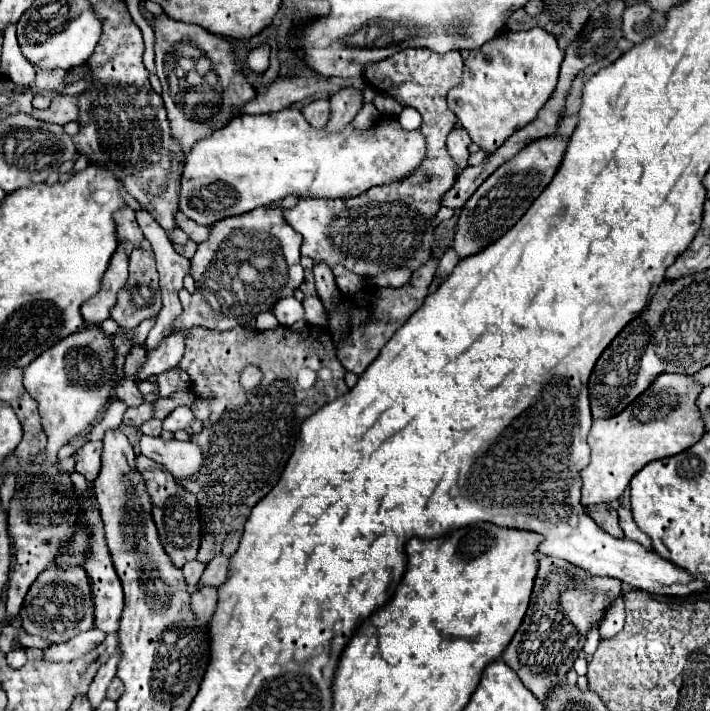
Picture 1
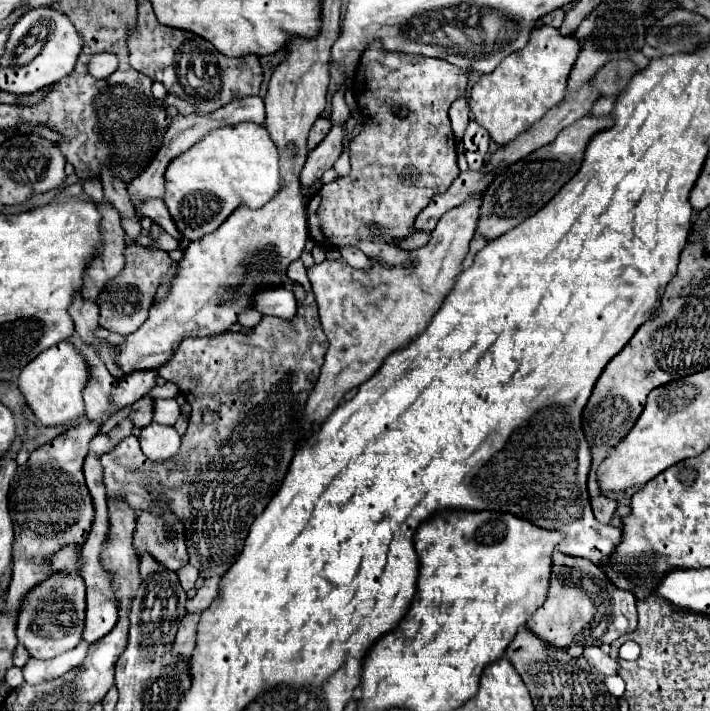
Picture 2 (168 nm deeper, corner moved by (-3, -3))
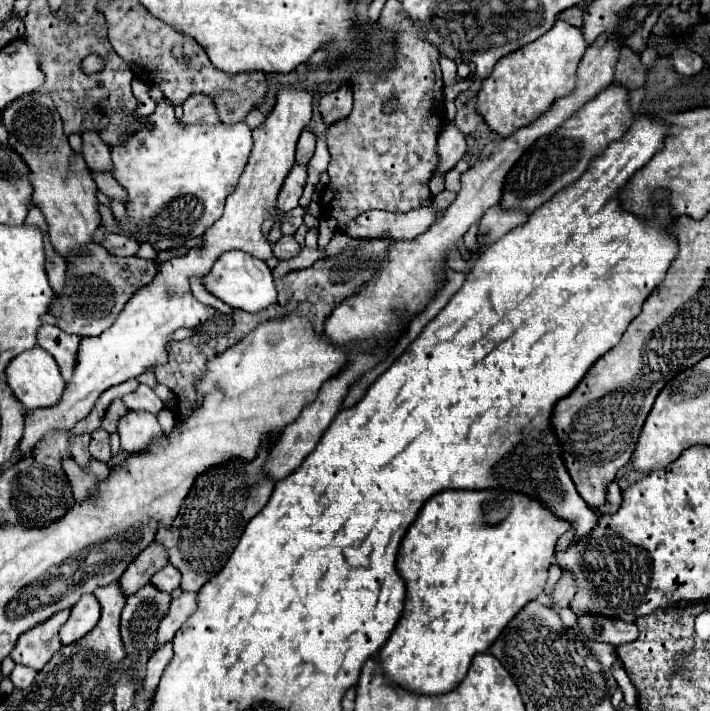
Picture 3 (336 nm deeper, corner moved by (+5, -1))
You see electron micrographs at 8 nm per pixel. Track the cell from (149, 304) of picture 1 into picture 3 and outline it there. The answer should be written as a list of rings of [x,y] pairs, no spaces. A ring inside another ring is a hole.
[[[89,242],[85,256],[73,256],[67,264],[67,290],[51,302],[49,312],[57,316],[61,330],[69,334],[93,336],[107,330],[139,286],[151,282],[157,262],[139,256],[115,256],[103,246]]]

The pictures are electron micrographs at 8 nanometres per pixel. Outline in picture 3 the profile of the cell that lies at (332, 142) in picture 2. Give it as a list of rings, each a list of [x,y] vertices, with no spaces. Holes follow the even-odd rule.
[[[297,164],[289,172],[289,176],[283,182],[283,188],[279,192],[279,210],[289,212],[299,204],[299,198],[301,198],[303,188],[305,188],[305,180],[307,180],[307,166]]]

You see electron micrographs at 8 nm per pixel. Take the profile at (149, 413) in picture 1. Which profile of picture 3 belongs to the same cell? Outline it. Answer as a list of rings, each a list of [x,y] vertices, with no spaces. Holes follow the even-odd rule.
[[[99,428],[95,430],[95,434],[91,434],[91,444],[89,444],[89,452],[93,458],[107,462],[107,458],[111,458],[111,446],[109,446],[109,432]]]

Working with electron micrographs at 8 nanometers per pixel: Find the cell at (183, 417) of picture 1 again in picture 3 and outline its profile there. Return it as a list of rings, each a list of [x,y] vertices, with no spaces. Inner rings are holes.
[[[141,384],[133,394],[127,394],[127,398],[123,402],[127,402],[127,406],[131,410],[151,412],[155,416],[165,408],[165,404],[157,398],[157,394],[149,386],[145,386],[145,384]]]

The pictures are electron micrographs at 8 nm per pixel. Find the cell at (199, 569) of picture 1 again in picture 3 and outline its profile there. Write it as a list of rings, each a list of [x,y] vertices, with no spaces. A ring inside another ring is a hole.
[[[169,564],[167,568],[159,570],[153,578],[151,578],[151,584],[155,584],[159,590],[165,590],[165,592],[173,592],[175,588],[179,588],[181,584],[181,572]]]

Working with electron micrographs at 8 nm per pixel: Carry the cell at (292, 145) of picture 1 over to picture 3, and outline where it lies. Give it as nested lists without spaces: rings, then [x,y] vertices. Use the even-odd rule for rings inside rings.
[[[165,98],[157,102],[155,112],[147,118],[149,128],[143,130],[143,134],[135,134],[127,146],[119,146],[119,150],[111,150],[113,160],[113,178],[127,190],[129,204],[127,212],[137,222],[135,226],[123,226],[129,236],[133,236],[139,242],[149,240],[157,244],[159,250],[169,248],[171,244],[181,244],[191,238],[199,238],[213,222],[217,222],[223,216],[225,198],[235,190],[239,184],[239,178],[247,166],[249,154],[253,148],[252,130],[247,124],[193,124],[193,126],[179,126],[175,118],[175,108]]]

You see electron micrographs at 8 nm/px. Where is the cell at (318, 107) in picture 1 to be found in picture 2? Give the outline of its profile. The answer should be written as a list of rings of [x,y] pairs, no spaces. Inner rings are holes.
[[[317,118],[315,124],[313,124],[313,128],[311,128],[311,132],[309,132],[309,142],[307,142],[309,150],[313,150],[327,136],[329,130],[331,130],[329,118]]]

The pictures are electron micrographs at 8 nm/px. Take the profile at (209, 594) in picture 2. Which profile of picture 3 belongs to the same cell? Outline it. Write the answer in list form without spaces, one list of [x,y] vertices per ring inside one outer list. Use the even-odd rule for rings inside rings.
[[[183,592],[177,600],[171,602],[169,612],[165,614],[163,622],[159,622],[159,634],[157,634],[159,646],[163,642],[173,640],[175,632],[187,622],[187,618],[195,612],[195,608],[197,608],[197,594],[195,592]]]

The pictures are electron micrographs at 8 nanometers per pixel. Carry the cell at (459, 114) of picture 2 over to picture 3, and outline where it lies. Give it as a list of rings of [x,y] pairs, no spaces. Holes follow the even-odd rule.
[[[441,56],[441,72],[443,72],[443,84],[445,84],[447,88],[457,84],[457,66],[455,66],[453,60]]]

